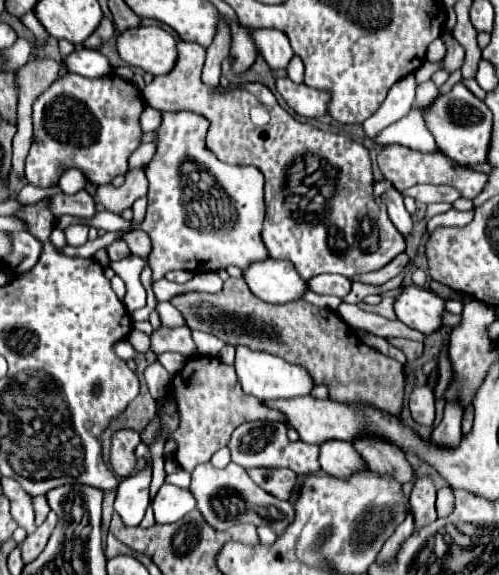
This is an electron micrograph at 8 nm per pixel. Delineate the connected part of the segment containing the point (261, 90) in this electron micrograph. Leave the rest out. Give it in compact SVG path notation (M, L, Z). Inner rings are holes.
M180 41L180 43L178 43L178 63L176 63L176 67L174 67L168 75L154 77L154 81L142 89L144 101L146 101L148 105L160 109L160 111L184 111L184 109L188 109L188 111L196 111L196 113L204 115L204 117L210 121L210 131L208 131L208 139L206 139L208 149L210 149L220 161L230 163L230 165L254 165L254 167L258 167L258 169L264 173L264 179L266 179L266 185L264 185L264 191L266 191L266 193L264 193L266 219L264 219L262 239L264 239L264 243L266 243L266 247L268 247L268 251L270 251L272 257L292 261L292 263L296 265L298 273L308 281L308 279L312 279L314 275L320 275L320 273L338 273L338 275L344 275L344 277L354 277L354 275L360 275L360 273L370 273L370 271L382 269L382 267L388 265L396 255L400 255L400 253L406 249L406 239L398 233L396 225L392 225L392 221L388 219L388 215L386 215L384 207L380 205L380 201L372 197L372 169L370 169L370 157L368 157L368 151L366 151L364 145L360 145L360 143L356 143L356 141L352 141L352 139L348 139L348 137L344 137L344 135L336 135L336 133L330 133L330 131L322 131L322 129L318 129L318 127L312 127L312 125L306 125L306 123L296 121L286 109L280 107L280 103L276 101L274 93L272 93L266 85L262 85L262 83L244 83L244 85L232 87L232 89L220 89L220 87L218 87L218 89L208 89L208 85L204 85L204 81L202 81L204 59L206 59L206 49L204 49L204 47L200 47L198 43ZM254 107L262 107L262 109L268 111L270 119L268 119L266 125L256 125L256 123L252 121L252 115L250 115L250 113L252 113ZM368 209L376 209L376 211L372 213L372 221L374 221L374 225L376 225L376 229L378 229L378 247L376 247L374 251L364 249L364 247L362 247L362 239L360 239L362 219L368 219L368 215L370 215ZM302 223L306 223L308 229L302 229Z

